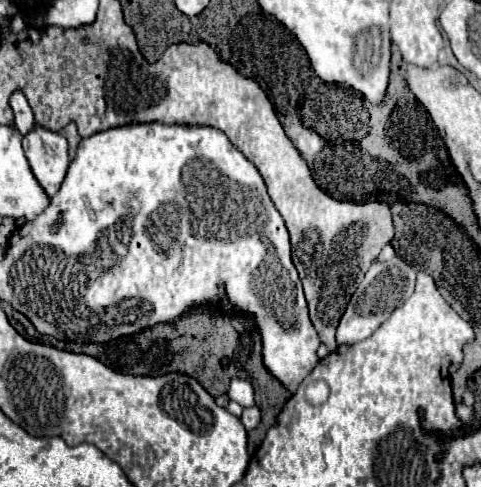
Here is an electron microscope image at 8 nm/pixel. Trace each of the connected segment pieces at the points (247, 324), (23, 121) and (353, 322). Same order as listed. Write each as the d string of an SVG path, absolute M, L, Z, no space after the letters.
M207 308L193 310L173 324L157 324L131 338L121 338L109 344L83 344L81 352L97 358L105 366L121 374L131 376L163 376L169 372L187 374L195 378L213 398L225 394L233 378L245 378L255 384L257 406L263 410L263 416L265 414L269 416L269 422L263 422L265 428L273 424L273 412L279 414L283 404L291 398L291 394L263 366L261 338L255 330L253 320L217 316Z
M17 92L11 98L11 106L13 106L13 112L15 112L15 128L21 134L31 132L33 126L35 126L35 120L33 120L33 110L31 110L27 98L21 92Z
M395 256L387 262L375 260L371 264L371 268L367 270L363 282L357 286L341 322L339 322L337 344L355 344L355 342L369 338L391 316L391 312L395 308L399 308L413 294L415 276L417 276L417 272L401 256Z

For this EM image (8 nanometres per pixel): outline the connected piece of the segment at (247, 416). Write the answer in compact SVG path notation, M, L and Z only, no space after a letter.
M253 406L253 408L245 408L243 410L243 416L241 416L241 424L245 426L245 430L253 430L253 428L257 428L257 424L259 424L259 408L257 406Z

